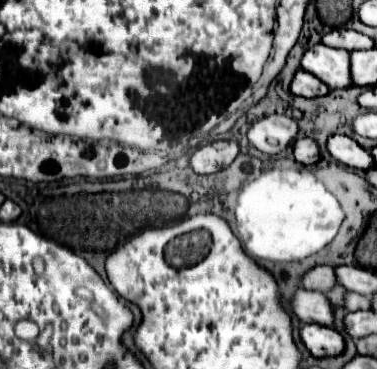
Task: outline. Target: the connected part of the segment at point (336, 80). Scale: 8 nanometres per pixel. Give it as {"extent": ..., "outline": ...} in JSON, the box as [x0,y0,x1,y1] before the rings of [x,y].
{"extent":[301,43,353,89],"outline":[[[317,43],[303,53],[301,69],[313,73],[331,89],[345,89],[353,85],[349,73],[349,53],[345,49],[333,49]]]}

